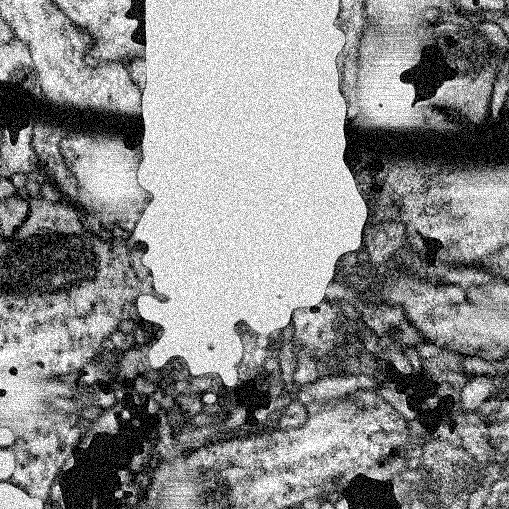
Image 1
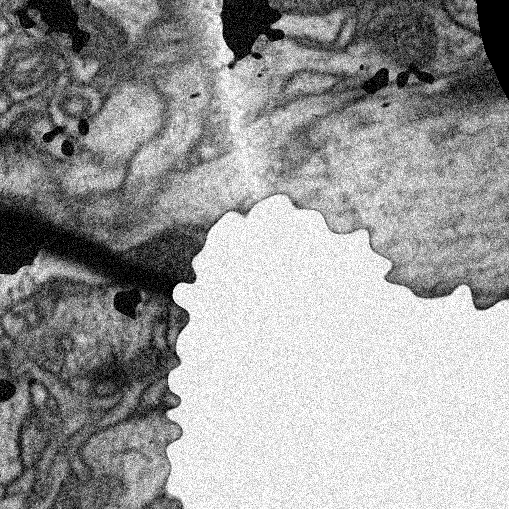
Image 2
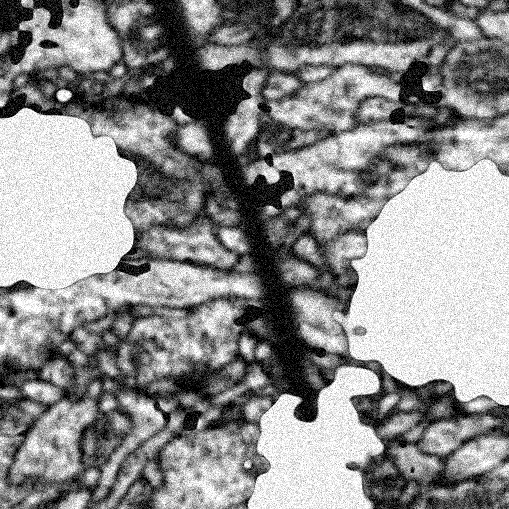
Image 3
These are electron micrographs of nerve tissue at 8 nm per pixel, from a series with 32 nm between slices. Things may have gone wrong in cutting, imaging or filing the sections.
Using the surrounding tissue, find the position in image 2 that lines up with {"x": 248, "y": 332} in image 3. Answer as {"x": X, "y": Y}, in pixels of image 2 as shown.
{"x": 158, "y": 316}

